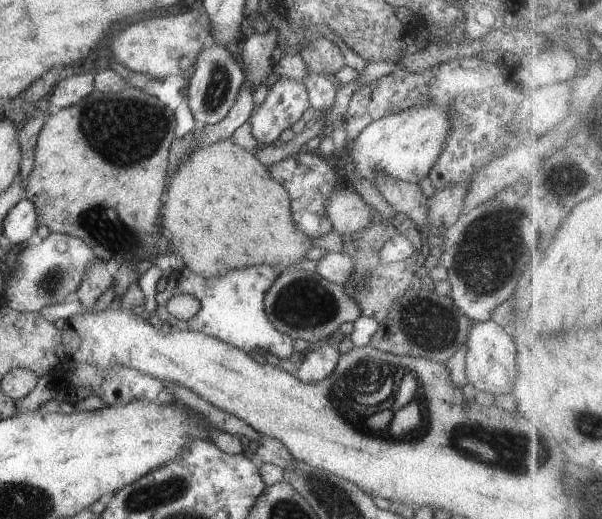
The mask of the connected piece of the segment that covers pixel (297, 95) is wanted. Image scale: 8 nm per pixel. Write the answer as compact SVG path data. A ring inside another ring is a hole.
M281 76L269 87L264 102L255 106L248 121L258 146L279 143L281 133L292 128L310 107L304 83Z

